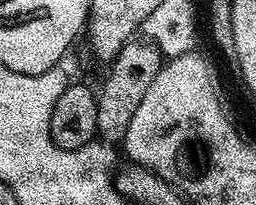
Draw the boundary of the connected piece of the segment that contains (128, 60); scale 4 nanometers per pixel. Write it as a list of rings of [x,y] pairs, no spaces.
[[[130,41],[111,60],[108,76],[104,84],[98,87],[97,101],[97,136],[107,144],[121,144],[130,125],[130,118],[142,105],[142,97],[146,97],[146,89],[150,89],[150,81],[158,77],[162,66],[162,56],[153,43],[147,41]]]

